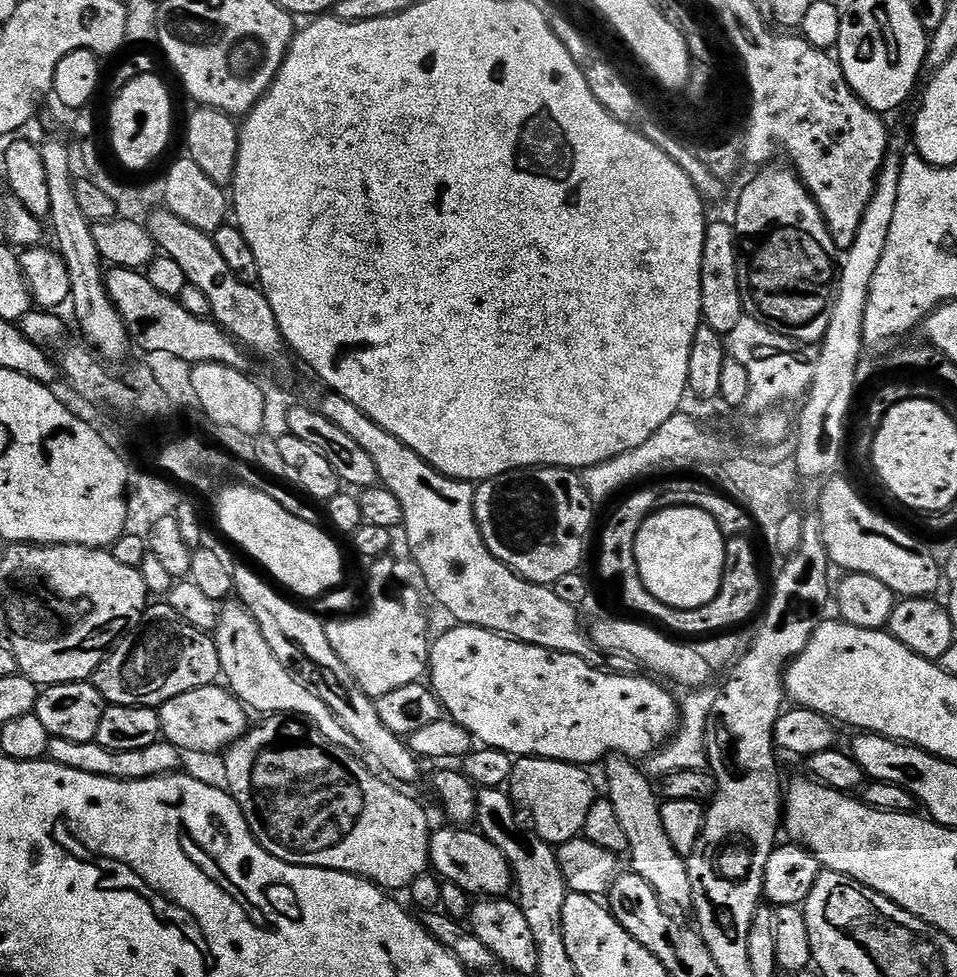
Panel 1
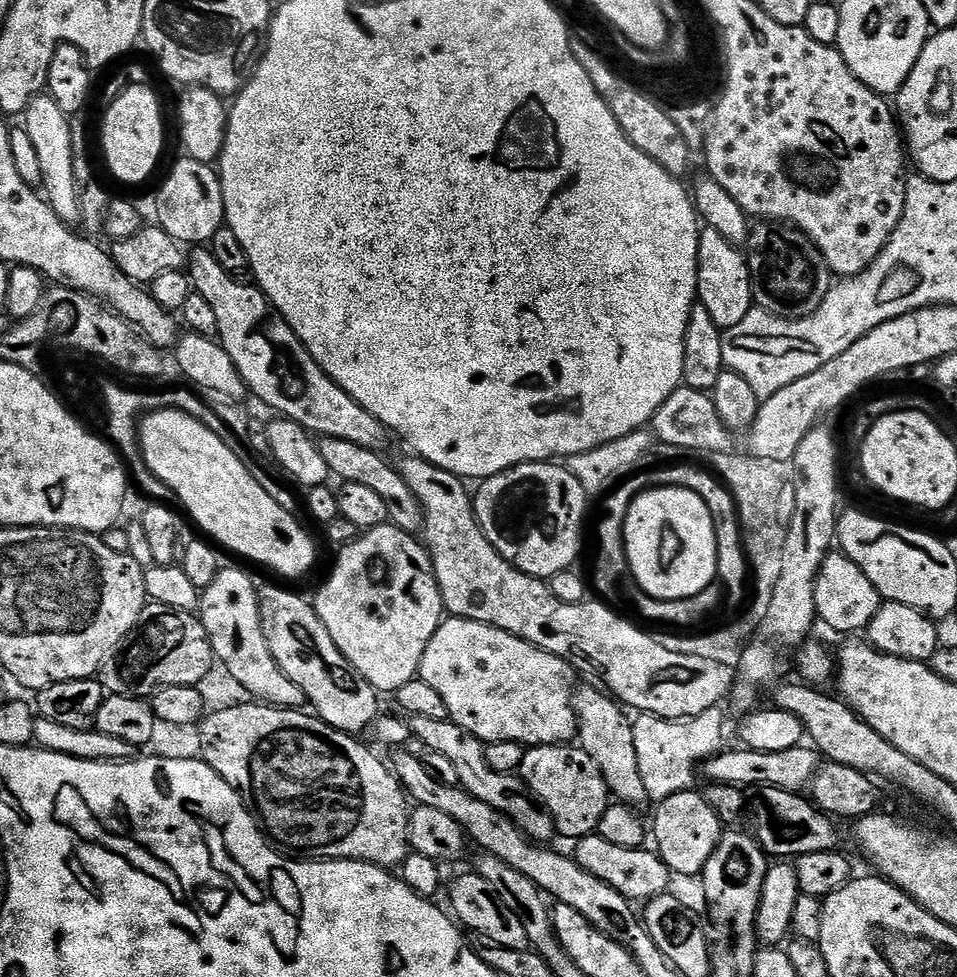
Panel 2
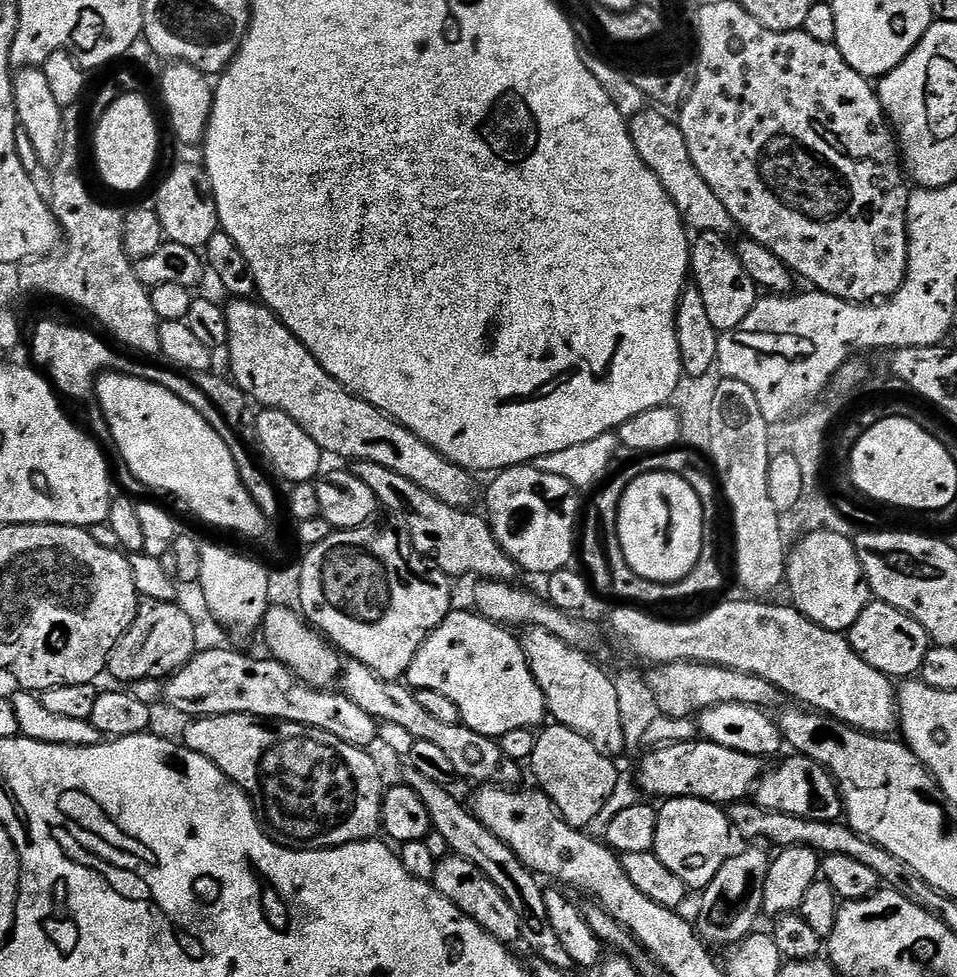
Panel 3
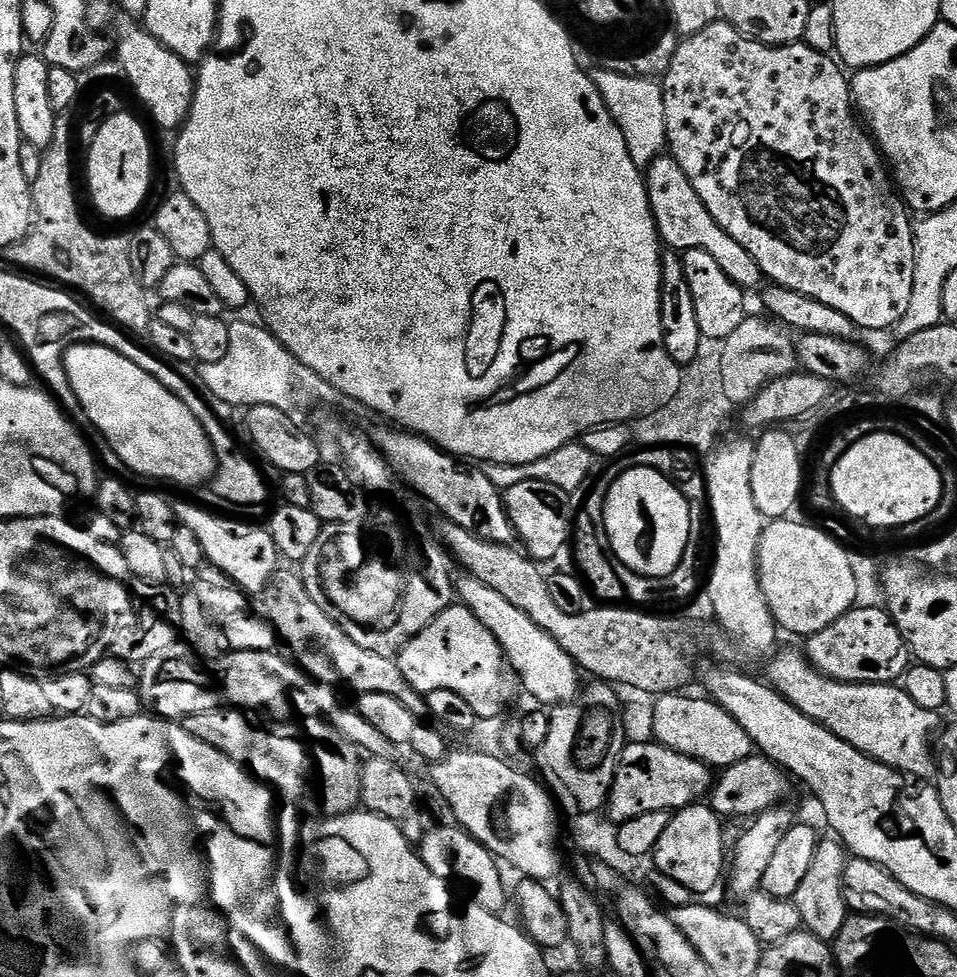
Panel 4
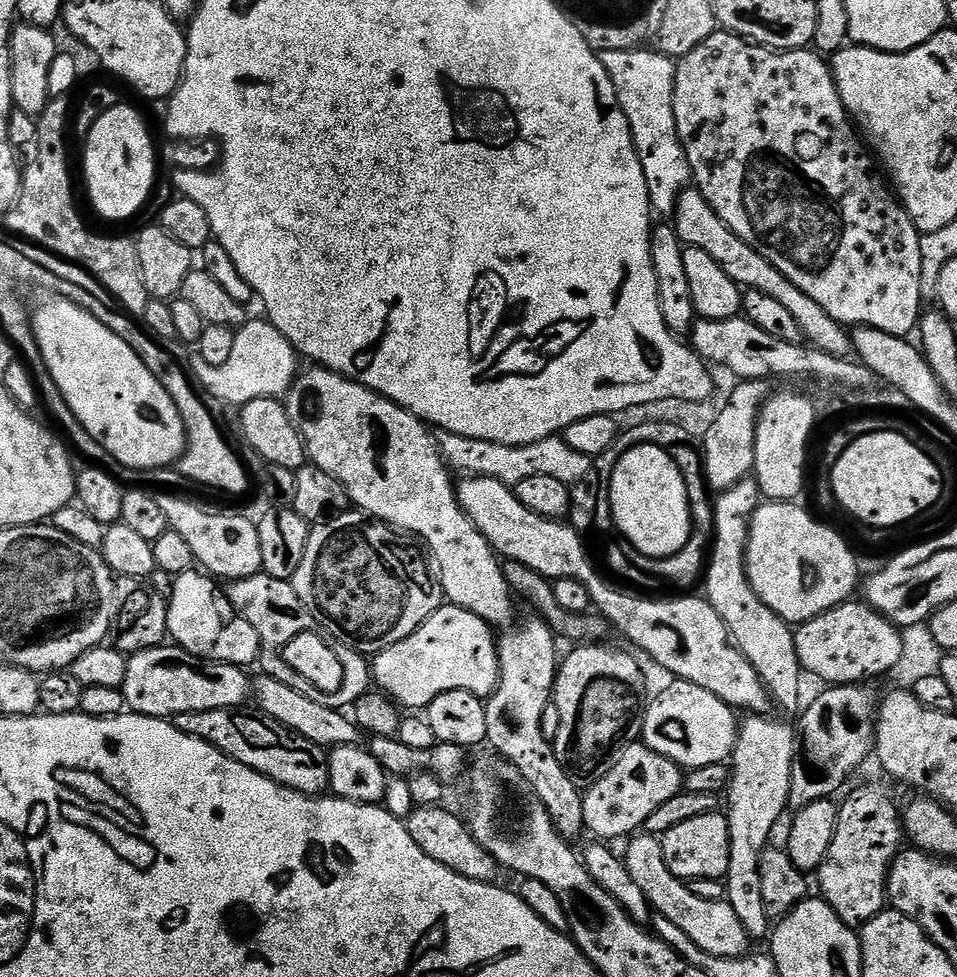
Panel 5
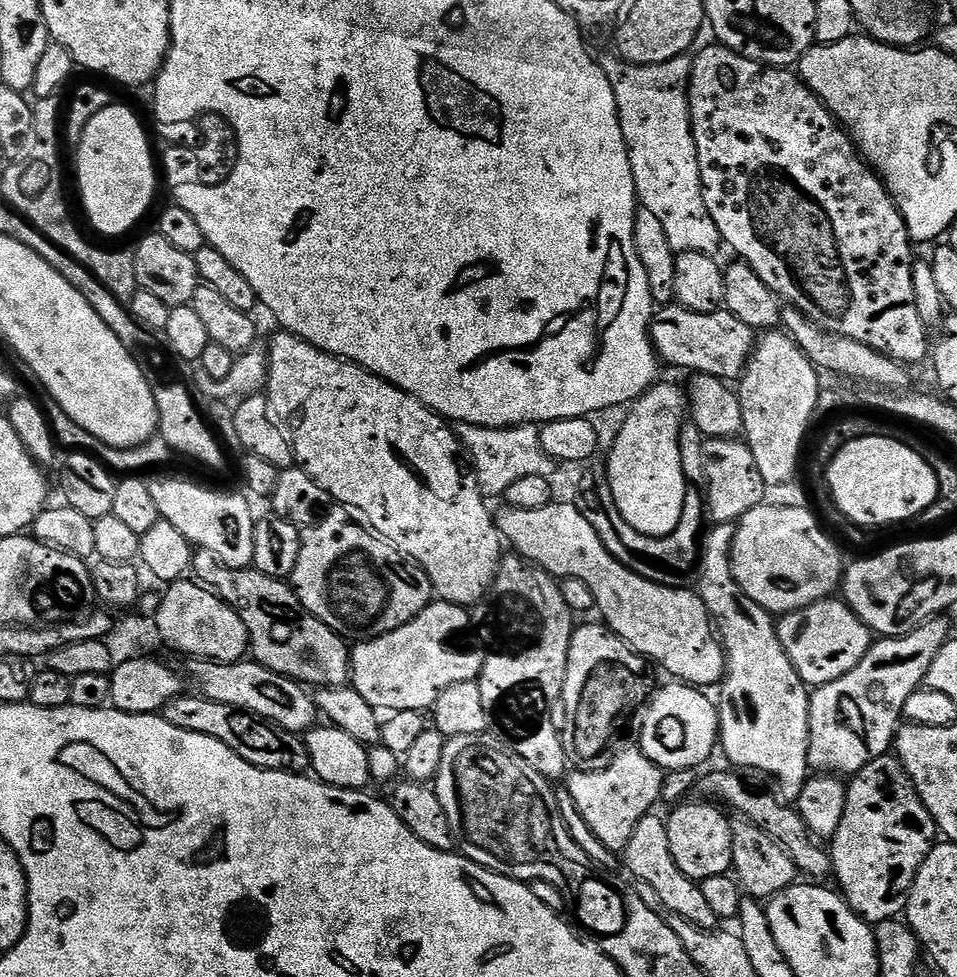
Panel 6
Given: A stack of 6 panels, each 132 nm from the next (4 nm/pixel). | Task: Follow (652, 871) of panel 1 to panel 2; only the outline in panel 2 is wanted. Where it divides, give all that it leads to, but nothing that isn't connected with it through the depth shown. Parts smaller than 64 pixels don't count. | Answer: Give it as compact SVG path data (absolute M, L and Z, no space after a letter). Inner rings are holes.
M599 687L580 688L574 692L576 731L579 747L597 762L611 795L630 806L647 801L644 782L638 768L632 722L625 709Z

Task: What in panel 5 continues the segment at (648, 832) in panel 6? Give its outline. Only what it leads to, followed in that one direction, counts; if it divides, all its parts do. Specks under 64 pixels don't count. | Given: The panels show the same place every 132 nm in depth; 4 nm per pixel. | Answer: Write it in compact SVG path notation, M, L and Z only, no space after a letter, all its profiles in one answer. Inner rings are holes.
M636 834L627 841L627 848L622 853L624 864L628 867L630 877L638 882L639 889L645 894L651 904L651 911L658 916L670 918L678 930L684 931L690 937L694 946L699 946L706 954L714 954L718 958L738 958L749 951L750 938L746 934L746 928L734 914L734 906L728 904L727 899L707 901L706 898L696 897L691 893L689 885L679 880L676 875L666 866L666 858L662 854L662 839L656 834Z

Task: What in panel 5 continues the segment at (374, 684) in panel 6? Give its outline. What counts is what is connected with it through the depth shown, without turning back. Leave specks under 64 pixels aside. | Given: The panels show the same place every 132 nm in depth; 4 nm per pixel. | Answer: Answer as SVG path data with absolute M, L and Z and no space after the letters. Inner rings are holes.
M445 603L433 616L426 618L426 622L422 622L422 626L414 630L414 634L375 653L373 660L376 661L373 664L371 661L370 664L371 679L384 696L391 698L404 710L427 709L439 695L446 694L447 691L469 691L472 695L487 698L500 681L500 659L496 653L498 640L494 632L492 636L492 632L490 625L482 618L470 614L470 610Z

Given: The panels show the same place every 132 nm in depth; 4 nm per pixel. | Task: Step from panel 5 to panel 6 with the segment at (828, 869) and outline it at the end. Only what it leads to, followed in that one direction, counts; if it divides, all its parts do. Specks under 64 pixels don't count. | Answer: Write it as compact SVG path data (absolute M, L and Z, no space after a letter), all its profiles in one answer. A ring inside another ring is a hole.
M889 754L872 760L861 772L847 781L846 810L842 814L842 826L830 841L832 858L831 875L836 876L838 891L844 901L870 925L878 925L905 915L908 891L930 850L938 843L938 829L932 815L918 798L916 787L910 782L906 770Z

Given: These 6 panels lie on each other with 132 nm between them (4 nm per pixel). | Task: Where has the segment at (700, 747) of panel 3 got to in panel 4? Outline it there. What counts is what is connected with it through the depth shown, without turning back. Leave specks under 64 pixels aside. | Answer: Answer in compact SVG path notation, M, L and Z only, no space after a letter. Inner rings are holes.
M629 743L625 747L616 778L612 783L612 793L608 795L606 812L616 824L625 824L630 818L638 818L651 812L668 812L697 803L700 796L709 791L714 784L714 772L702 760L675 752L665 744Z

